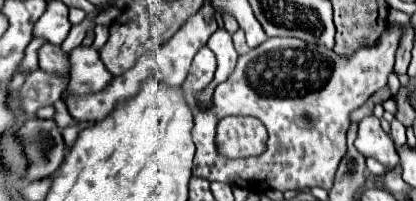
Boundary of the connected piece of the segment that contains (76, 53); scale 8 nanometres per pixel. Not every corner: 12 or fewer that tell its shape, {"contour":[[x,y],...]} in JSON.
{"contour":[[93,46],[71,52],[69,96],[97,94],[113,80]]}

